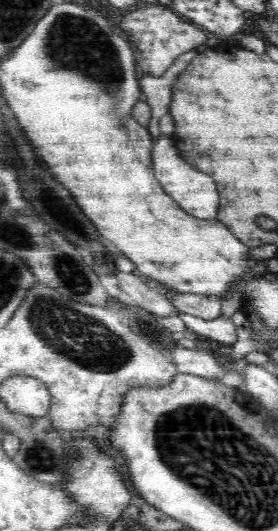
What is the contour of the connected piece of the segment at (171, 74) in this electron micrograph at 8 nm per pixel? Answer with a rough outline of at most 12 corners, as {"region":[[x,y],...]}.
{"region":[[197,49],[183,52],[163,76],[139,79],[142,98],[151,105],[147,129],[160,137],[159,118],[169,114],[171,88]]}

